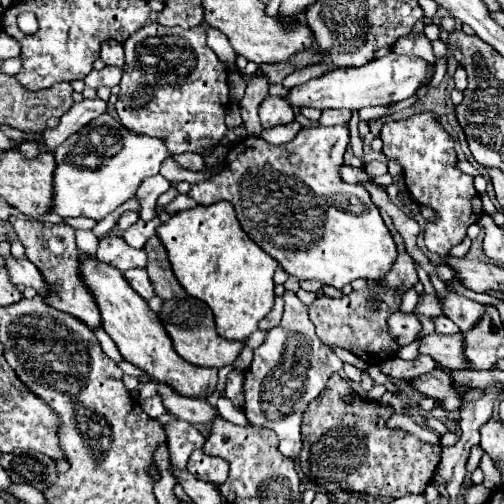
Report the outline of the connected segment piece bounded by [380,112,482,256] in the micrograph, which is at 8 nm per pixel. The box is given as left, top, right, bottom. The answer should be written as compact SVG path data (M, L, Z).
M430 112L416 114L402 122L384 124L380 138L384 144L384 156L388 160L396 160L402 166L404 184L412 200L434 210L436 214L436 218L426 220L424 226L426 248L438 256L448 256L450 248L466 238L466 228L478 222L482 216L482 204L478 192L474 190L472 176L456 170L454 140L444 132L438 118Z

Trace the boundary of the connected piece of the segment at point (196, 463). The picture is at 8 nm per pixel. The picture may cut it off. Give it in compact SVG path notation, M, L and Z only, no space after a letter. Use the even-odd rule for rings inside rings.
M194 450L188 458L188 472L198 480L224 484L224 480L228 478L228 462L216 456L206 456L202 450Z

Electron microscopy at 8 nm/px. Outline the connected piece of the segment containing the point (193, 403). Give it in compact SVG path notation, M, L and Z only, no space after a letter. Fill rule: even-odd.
M158 382L158 394L164 400L166 412L170 412L172 416L182 418L190 424L210 424L218 416L218 410L212 408L204 398L180 396L168 384Z

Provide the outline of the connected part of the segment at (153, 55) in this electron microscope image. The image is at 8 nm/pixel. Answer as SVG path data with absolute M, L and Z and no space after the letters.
M158 22L146 24L138 32L134 32L126 40L126 62L124 76L120 80L120 94L116 102L116 112L120 124L124 124L130 132L138 132L144 136L160 138L168 144L170 154L198 152L210 146L216 146L226 134L226 106L230 102L228 94L228 68L218 60L218 56L206 44L206 28L180 28L180 26L160 26Z

